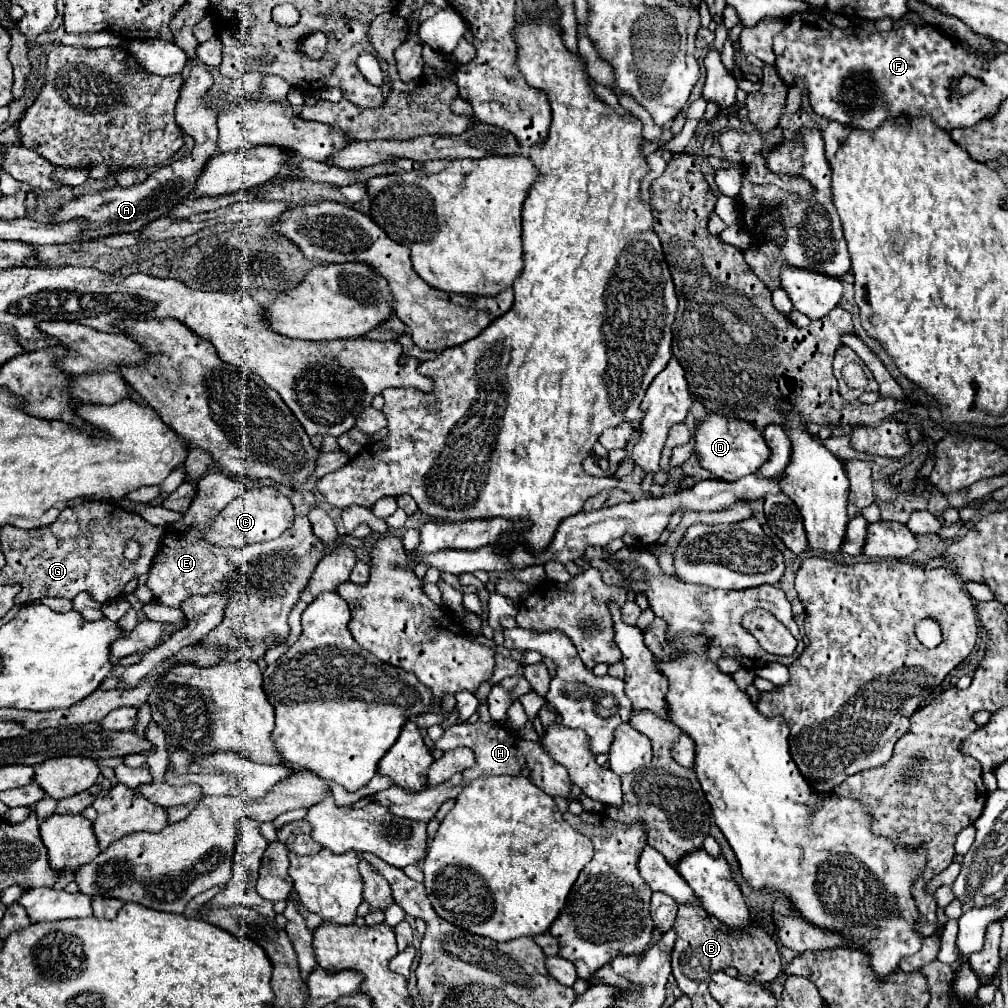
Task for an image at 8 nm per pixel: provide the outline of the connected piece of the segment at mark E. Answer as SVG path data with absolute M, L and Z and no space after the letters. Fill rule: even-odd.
M344 450L334 452L320 452L316 458L316 470L304 484L280 484L276 482L276 490L286 494L294 506L294 524L284 532L280 538L274 538L270 542L260 542L244 548L220 548L214 544L208 544L204 540L206 530L212 526L212 520L220 514L220 510L242 496L246 492L245 486L232 478L228 478L220 472L210 472L204 478L198 480L198 496L194 498L190 510L182 516L182 520L166 526L162 548L158 552L156 564L148 572L146 586L154 592L154 600L160 604L178 608L184 598L192 594L212 594L218 592L230 600L230 608L226 608L224 620L220 626L216 626L202 644L218 644L228 648L230 654L226 654L228 660L238 658L250 658L258 660L264 656L264 648L272 644L278 636L278 640L288 638L288 614L292 606L298 602L300 592L306 588L306 582L310 580L316 562L326 554L326 546L320 542L320 538L314 536L312 526L306 518L306 512L314 508L314 496L312 488L318 478L326 476L328 472L338 470L340 466L348 464L350 456ZM252 566L252 574L244 574L244 570ZM242 640L248 640L248 648L240 646Z

